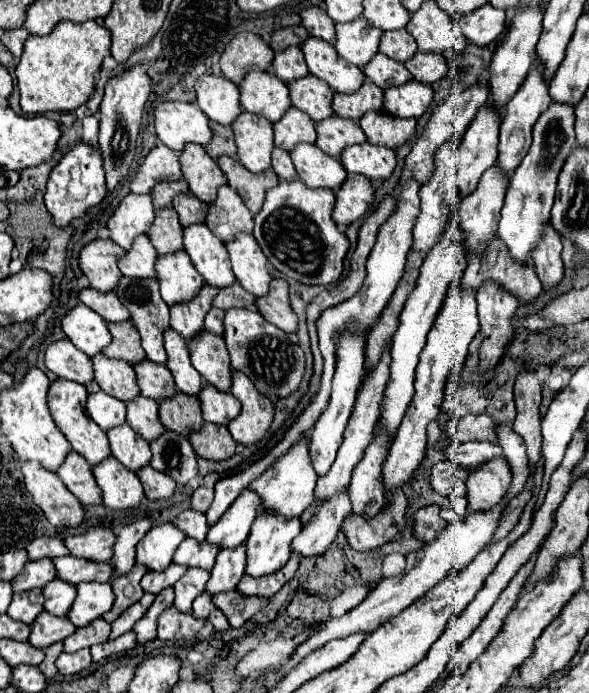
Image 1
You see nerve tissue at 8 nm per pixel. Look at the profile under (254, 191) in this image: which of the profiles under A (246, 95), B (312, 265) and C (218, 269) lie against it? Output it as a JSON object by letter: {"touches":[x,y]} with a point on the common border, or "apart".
{"A":"apart","B":{"touches":[264,197]},"C":"apart"}

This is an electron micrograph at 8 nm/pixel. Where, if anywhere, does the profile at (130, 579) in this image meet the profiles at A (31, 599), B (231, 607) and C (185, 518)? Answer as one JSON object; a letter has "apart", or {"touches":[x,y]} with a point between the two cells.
{"A":"apart","B":"apart","C":"apart"}

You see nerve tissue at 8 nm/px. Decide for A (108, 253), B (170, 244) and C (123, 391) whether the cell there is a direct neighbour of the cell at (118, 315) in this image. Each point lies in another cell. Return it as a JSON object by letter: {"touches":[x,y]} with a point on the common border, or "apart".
{"A":{"touches":[100,291]},"B":"apart","C":"apart"}

